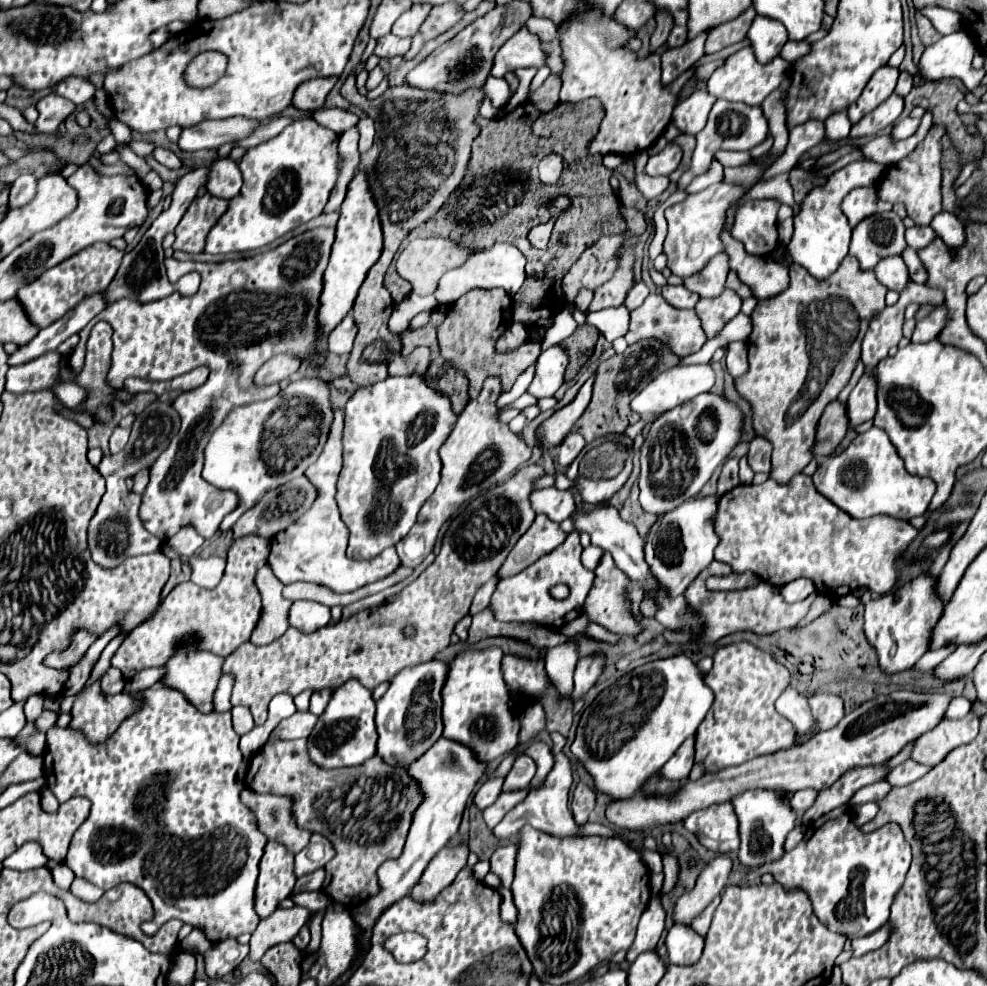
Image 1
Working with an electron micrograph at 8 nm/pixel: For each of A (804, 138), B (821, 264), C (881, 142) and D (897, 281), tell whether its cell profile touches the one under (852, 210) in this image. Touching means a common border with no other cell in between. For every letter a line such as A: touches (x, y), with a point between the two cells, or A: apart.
A: apart
B: touches (843, 200)
C: apart
D: apart

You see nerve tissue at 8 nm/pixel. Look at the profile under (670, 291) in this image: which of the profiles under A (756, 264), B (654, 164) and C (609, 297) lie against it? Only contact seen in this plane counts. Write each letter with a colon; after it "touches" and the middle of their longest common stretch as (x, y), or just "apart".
A: apart
B: apart
C: apart

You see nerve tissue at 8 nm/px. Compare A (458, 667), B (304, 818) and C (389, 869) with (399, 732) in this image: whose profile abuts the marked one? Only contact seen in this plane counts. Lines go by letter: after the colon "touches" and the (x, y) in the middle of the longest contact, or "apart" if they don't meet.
A: touches (442, 701)
B: touches (388, 763)
C: touches (423, 754)

